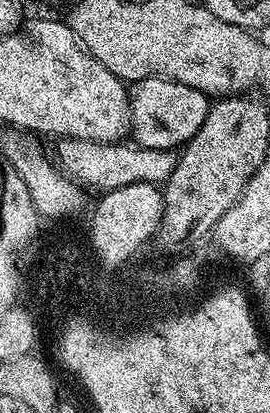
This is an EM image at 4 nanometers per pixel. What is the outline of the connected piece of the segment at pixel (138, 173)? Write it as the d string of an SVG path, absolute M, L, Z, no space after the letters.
M65 139L60 142L57 157L60 168L66 177L74 179L82 186L108 191L131 183L148 183L160 186L169 180L171 171L177 166L179 157L172 149L145 149L136 143L102 143L100 141L74 141Z

